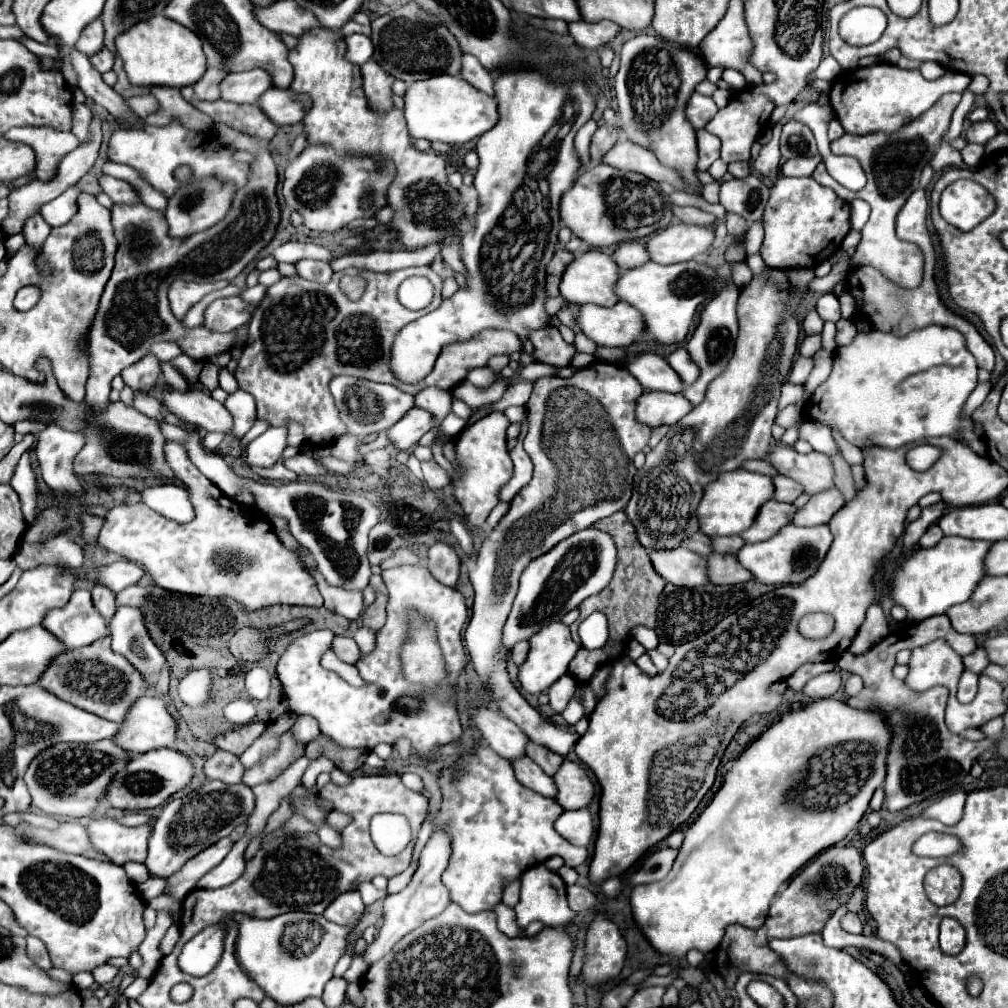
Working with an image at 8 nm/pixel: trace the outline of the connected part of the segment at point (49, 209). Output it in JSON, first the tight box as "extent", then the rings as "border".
{"extent":[41,184,81,228],"border":[[[75,184],[75,186],[69,186],[61,196],[57,196],[55,200],[47,202],[41,206],[41,214],[45,218],[45,222],[51,226],[51,228],[57,228],[57,226],[63,226],[67,224],[79,210],[77,206],[77,200],[81,196],[81,188]]]}

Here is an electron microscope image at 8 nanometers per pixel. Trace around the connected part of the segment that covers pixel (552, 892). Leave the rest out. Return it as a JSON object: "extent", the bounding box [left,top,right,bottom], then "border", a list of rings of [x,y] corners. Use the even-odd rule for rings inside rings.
{"extent":[515,864,575,928],"border":[[[537,864],[523,872],[521,876],[521,900],[515,906],[517,924],[521,928],[527,928],[529,922],[541,920],[543,924],[571,924],[575,918],[575,912],[567,904],[565,896],[565,882],[559,878],[559,874],[551,872],[545,864]]]}

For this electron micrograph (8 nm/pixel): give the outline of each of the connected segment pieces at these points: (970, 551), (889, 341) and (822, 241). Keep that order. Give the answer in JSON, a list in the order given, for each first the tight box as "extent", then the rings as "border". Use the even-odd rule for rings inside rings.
[{"extent":[891,536,991,622],"border":[[[943,536],[939,544],[933,548],[917,548],[911,556],[905,558],[905,564],[901,564],[893,576],[891,576],[891,600],[897,606],[903,606],[907,610],[907,622],[921,622],[923,618],[931,618],[937,614],[945,614],[947,608],[965,602],[977,582],[983,578],[983,558],[989,550],[991,542],[985,540],[969,540],[969,538],[959,538],[959,536]]]},{"extent":[805,326,987,456],"border":[[[927,326],[923,330],[913,330],[903,338],[873,330],[869,334],[857,334],[849,346],[837,348],[833,370],[805,404],[805,414],[811,420],[835,426],[845,440],[859,448],[869,442],[883,448],[901,448],[923,438],[949,436],[965,442],[975,454],[987,456],[983,440],[977,438],[973,430],[973,422],[963,416],[965,402],[973,392],[975,384],[977,364],[975,358],[967,352],[965,340],[957,330]]]},{"extent":[761,176,851,268],"border":[[[779,176],[771,198],[765,206],[763,226],[765,240],[761,246],[763,262],[771,268],[799,268],[799,266],[819,266],[831,258],[839,248],[847,232],[851,230],[851,206],[841,200],[831,188],[809,178],[785,178]]]}]

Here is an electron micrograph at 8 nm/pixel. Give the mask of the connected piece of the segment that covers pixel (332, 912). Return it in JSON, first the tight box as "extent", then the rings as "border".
{"extent":[323,892,365,928],"border":[[[347,892],[347,894],[341,894],[339,898],[335,898],[327,910],[323,912],[323,916],[339,926],[351,926],[355,928],[361,920],[365,912],[365,904],[359,896],[359,892]]]}

